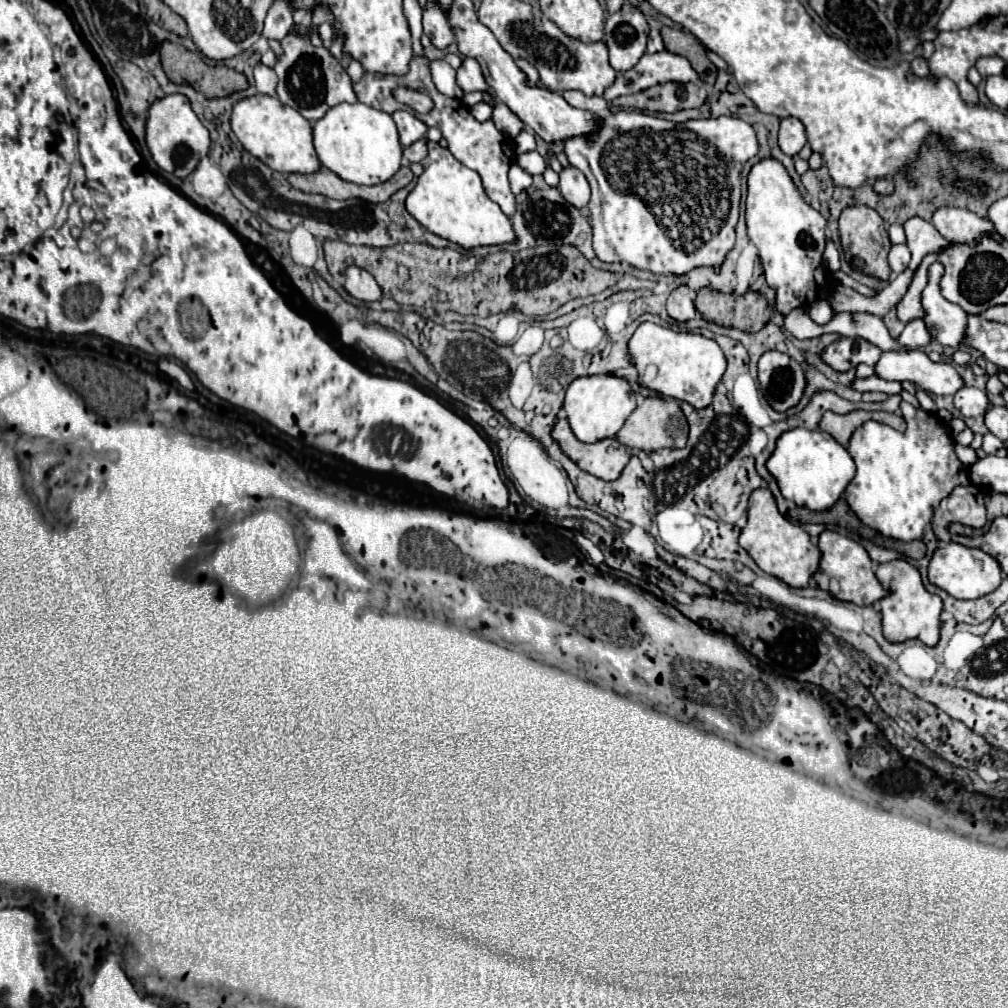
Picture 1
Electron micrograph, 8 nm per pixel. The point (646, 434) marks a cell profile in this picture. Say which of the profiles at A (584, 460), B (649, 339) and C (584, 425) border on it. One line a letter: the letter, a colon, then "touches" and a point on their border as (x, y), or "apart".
A: touches (622, 443)
B: touches (669, 398)
C: touches (627, 418)

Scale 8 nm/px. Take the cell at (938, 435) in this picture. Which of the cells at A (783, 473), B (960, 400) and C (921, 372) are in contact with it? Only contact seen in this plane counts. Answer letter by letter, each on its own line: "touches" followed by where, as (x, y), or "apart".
A: touches (855, 470)
B: apart
C: apart

